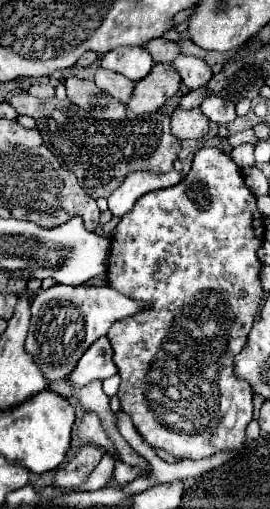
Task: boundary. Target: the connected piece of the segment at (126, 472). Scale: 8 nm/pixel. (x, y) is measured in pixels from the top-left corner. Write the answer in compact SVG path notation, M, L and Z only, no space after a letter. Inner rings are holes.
M115 461L113 483L127 485L127 483L131 483L133 479L137 479L139 475L143 475L143 471L145 471L145 469L141 469L141 467L131 467L131 465L125 465L123 461Z

